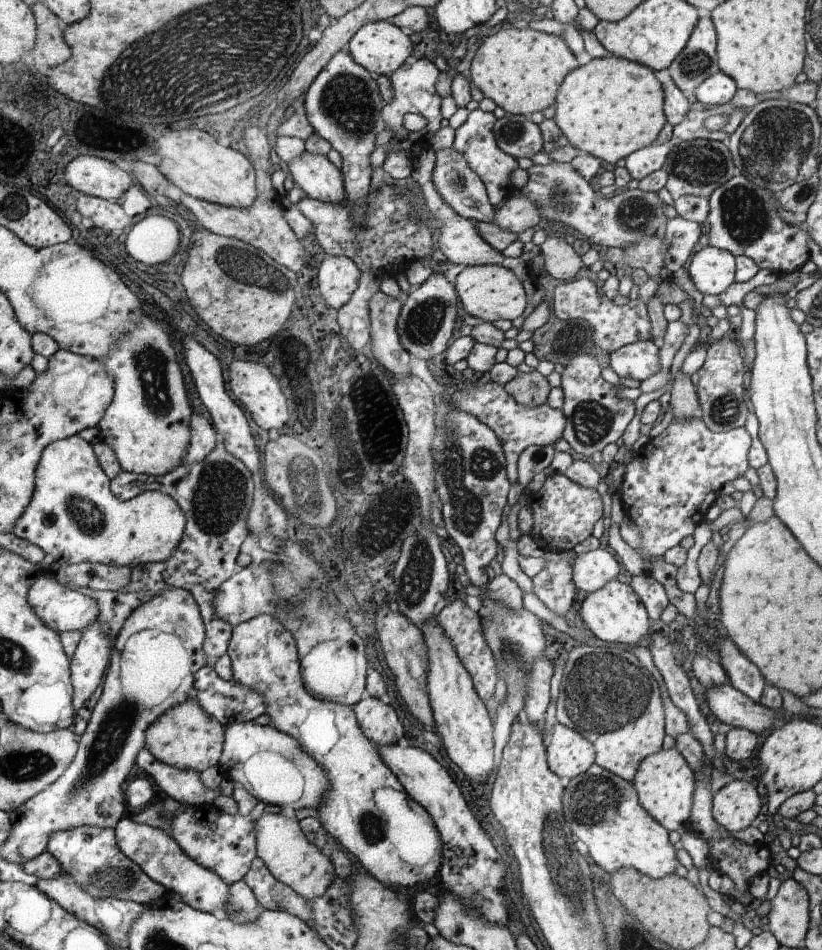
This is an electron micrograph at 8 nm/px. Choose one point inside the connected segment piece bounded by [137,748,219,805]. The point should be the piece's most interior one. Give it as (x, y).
(185, 786)

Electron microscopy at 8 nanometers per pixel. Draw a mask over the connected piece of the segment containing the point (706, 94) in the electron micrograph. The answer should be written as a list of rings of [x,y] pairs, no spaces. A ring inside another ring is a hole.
[[[719,70],[716,74],[706,78],[702,84],[699,84],[695,96],[702,104],[712,106],[712,104],[729,102],[736,94],[737,89],[738,86],[734,79]]]

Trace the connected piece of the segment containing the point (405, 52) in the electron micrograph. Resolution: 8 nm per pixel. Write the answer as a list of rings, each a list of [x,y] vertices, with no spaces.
[[[378,21],[362,26],[349,40],[348,50],[371,73],[390,77],[404,65],[414,46],[401,27]]]

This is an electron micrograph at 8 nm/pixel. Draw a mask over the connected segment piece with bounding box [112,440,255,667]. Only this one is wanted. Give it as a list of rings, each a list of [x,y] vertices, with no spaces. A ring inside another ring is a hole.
[[[218,440],[215,449],[204,461],[194,463],[193,465],[177,466],[176,469],[162,476],[122,471],[112,480],[112,491],[119,499],[127,501],[145,491],[162,491],[169,494],[171,498],[175,498],[184,511],[185,519],[187,520],[185,534],[173,556],[159,563],[142,565],[138,569],[142,570],[142,574],[148,576],[146,582],[150,582],[150,578],[154,578],[154,582],[162,584],[162,590],[164,591],[166,590],[166,586],[172,586],[172,582],[174,582],[176,586],[188,586],[188,590],[193,593],[194,598],[197,599],[197,602],[201,605],[202,618],[205,619],[206,642],[203,649],[208,655],[207,664],[211,667],[215,666],[220,656],[228,653],[229,640],[233,634],[231,624],[227,623],[216,614],[214,598],[218,587],[222,586],[233,574],[239,571],[238,566],[236,566],[236,558],[238,558],[240,544],[242,544],[242,542],[246,540],[246,536],[248,536],[249,512],[253,508],[253,500],[255,497],[252,475],[249,467],[240,459],[231,455],[229,451],[224,448],[224,443]]]

